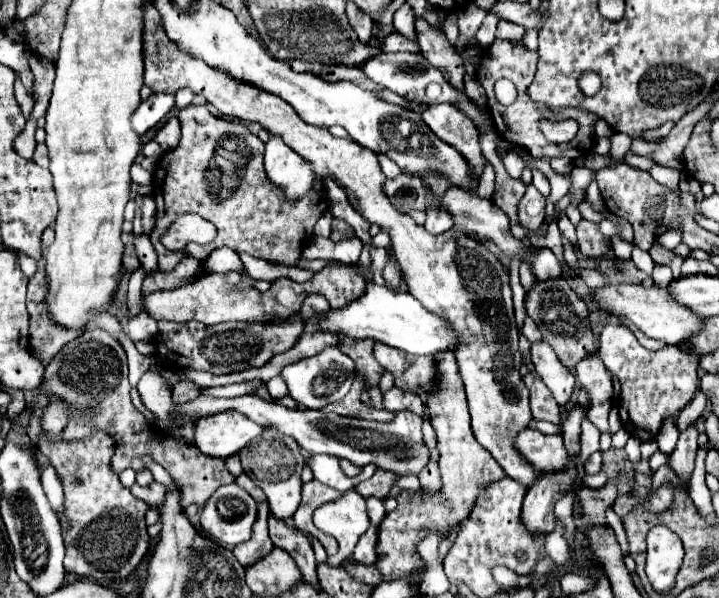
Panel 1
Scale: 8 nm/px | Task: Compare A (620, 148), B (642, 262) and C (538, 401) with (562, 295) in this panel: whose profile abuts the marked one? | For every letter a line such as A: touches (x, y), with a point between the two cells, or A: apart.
A: apart
B: apart
C: apart

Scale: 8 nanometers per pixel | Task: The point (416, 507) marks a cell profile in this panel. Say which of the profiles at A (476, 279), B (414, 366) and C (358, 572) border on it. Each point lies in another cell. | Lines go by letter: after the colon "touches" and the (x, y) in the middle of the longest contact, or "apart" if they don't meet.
A: touches (470, 419)
B: touches (436, 377)
C: touches (378, 571)

